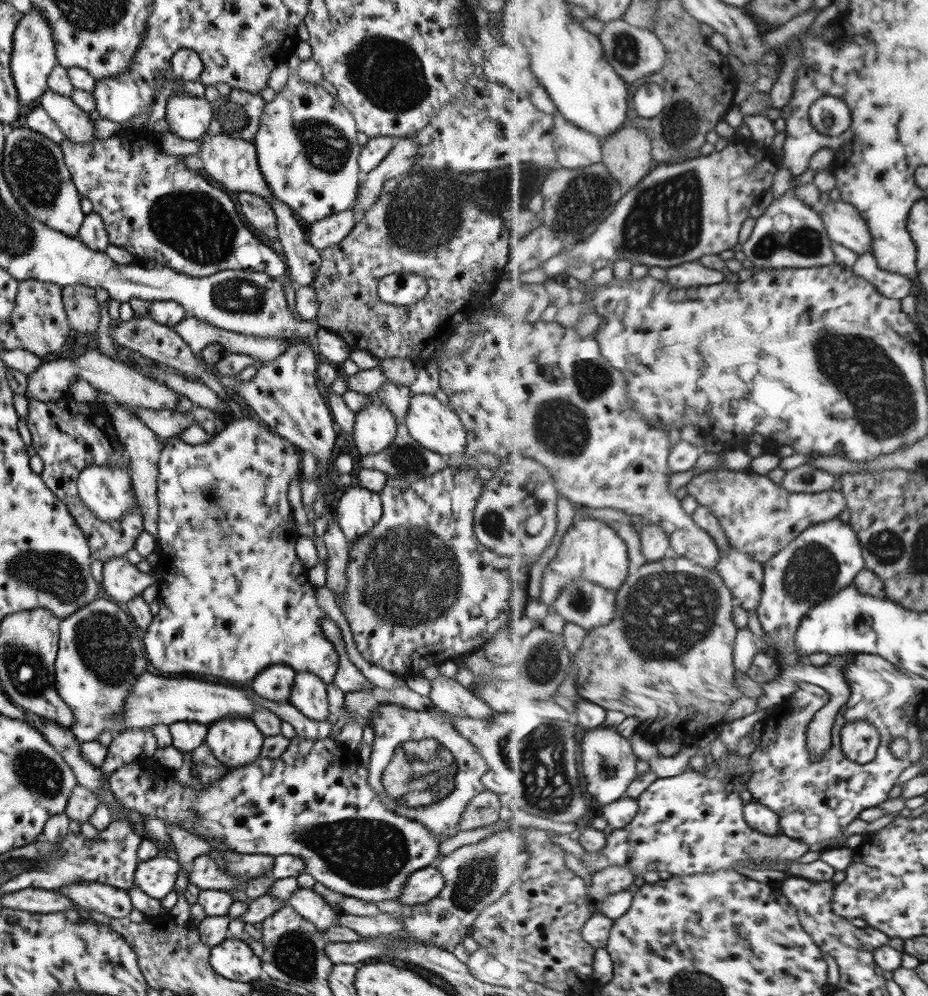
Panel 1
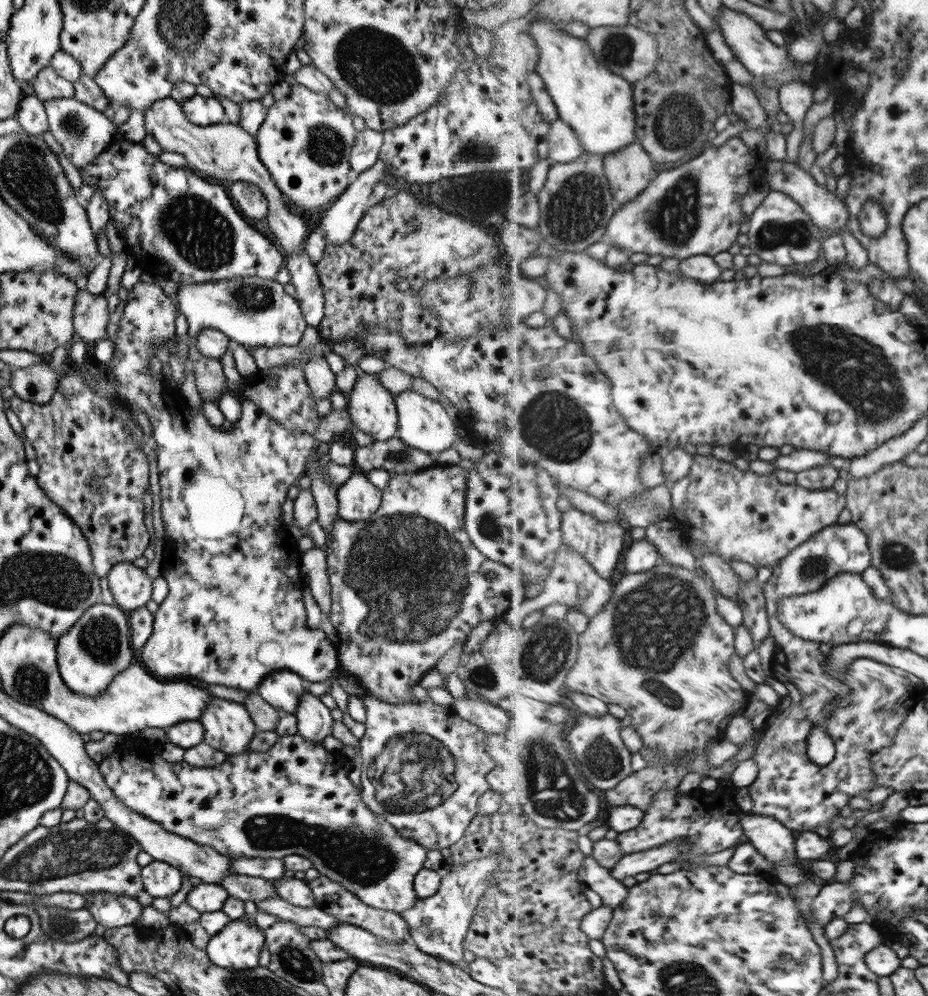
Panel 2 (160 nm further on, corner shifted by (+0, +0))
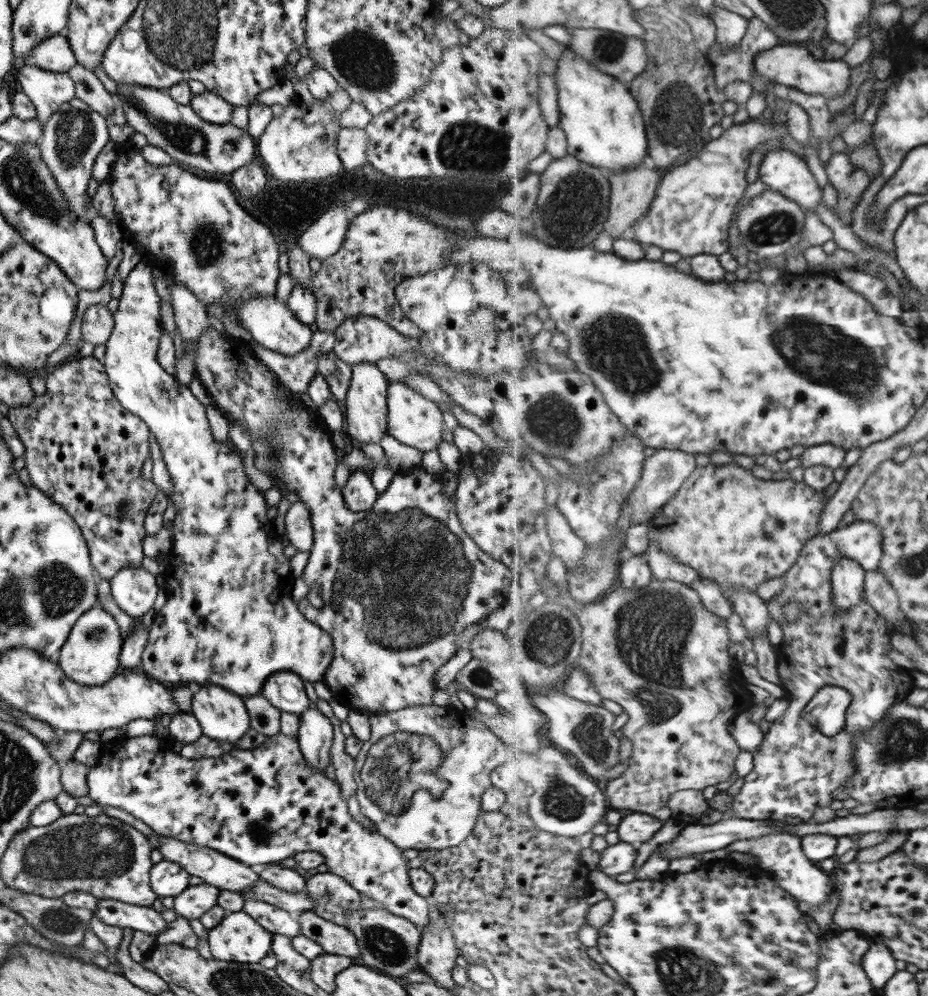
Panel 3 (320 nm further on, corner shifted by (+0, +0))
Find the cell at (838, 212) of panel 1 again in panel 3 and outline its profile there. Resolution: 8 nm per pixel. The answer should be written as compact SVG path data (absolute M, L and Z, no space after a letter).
M777 149L765 155L760 180L768 188L798 202L805 210L817 210L823 198L823 190L805 159L789 150Z

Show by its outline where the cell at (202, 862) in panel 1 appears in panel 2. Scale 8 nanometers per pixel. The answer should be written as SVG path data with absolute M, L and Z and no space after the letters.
M230 874L217 885L222 886L229 896L244 903L248 900L257 904L259 900L273 898L276 893L271 881L247 875Z

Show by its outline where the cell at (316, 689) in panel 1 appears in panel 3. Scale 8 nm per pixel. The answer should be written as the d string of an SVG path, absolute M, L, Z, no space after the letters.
M310 706L299 714L295 738L307 766L322 770L329 764L329 748L333 740L332 727L329 719L317 711L316 707Z

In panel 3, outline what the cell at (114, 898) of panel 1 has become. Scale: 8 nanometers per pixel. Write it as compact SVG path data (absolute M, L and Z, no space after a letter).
M98 899L96 911L93 913L103 924L125 927L133 932L158 935L167 930L165 922L158 912L151 907L127 904L113 899Z

